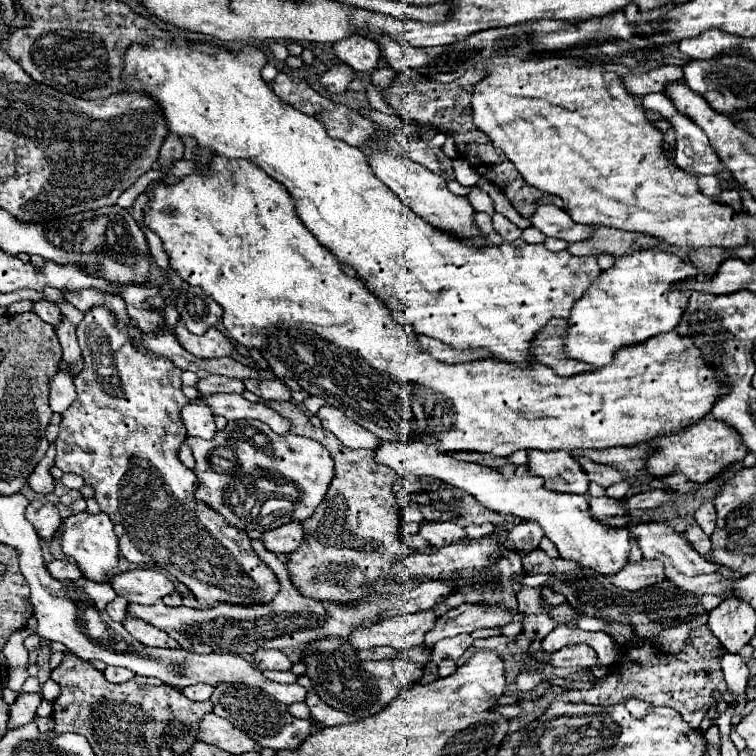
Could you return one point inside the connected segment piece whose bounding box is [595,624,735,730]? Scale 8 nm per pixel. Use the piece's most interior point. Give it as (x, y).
(688, 681)

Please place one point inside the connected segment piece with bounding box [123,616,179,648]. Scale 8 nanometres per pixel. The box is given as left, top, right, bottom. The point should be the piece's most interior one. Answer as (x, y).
(145, 633)

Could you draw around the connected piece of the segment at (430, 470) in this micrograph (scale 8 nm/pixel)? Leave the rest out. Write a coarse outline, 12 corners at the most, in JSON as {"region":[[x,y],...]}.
{"region":[[381,442],[377,464],[433,476],[485,508],[533,520],[561,558],[597,574],[629,564],[627,528],[589,516],[585,496],[531,474]]}

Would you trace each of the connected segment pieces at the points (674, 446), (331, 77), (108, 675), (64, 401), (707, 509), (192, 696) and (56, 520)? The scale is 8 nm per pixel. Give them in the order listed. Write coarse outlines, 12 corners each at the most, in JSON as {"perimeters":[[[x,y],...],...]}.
{"perimeters":[[[705,416],[653,440],[647,470],[705,484],[743,462],[733,426]],[[335,64],[321,76],[321,84],[335,94],[345,92],[353,70]],[[107,666],[105,680],[119,684],[131,680],[135,674],[127,668]],[[61,360],[49,382],[49,406],[61,414],[77,392],[71,364]],[[705,502],[695,512],[695,522],[705,534],[715,528],[715,506]],[[195,684],[181,690],[189,700],[209,700],[213,686]],[[49,500],[27,506],[27,520],[37,536],[51,542],[61,516]]]}

